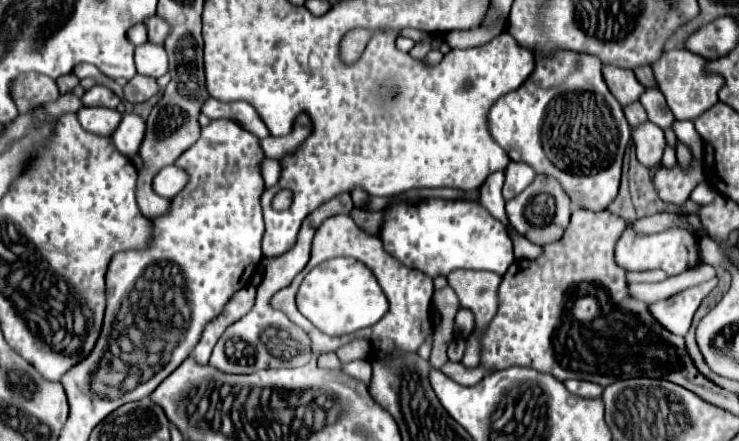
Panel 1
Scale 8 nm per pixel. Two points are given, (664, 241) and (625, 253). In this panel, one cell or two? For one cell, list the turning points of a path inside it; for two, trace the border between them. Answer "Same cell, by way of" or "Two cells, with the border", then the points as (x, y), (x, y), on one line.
Same cell, by way of (643, 248)

